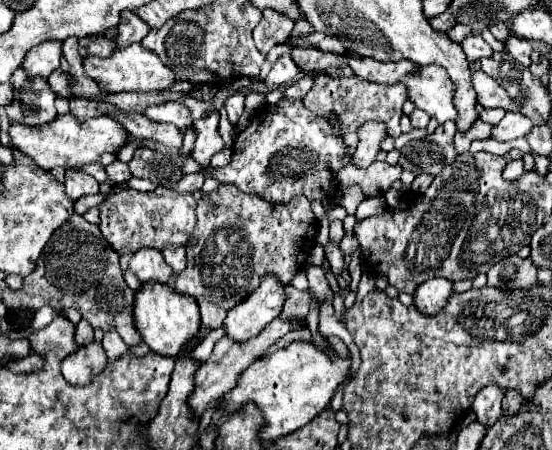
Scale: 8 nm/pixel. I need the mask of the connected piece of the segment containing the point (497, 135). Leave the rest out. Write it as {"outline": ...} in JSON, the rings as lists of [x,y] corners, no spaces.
{"outline":[[[507,112],[505,118],[495,124],[491,128],[491,138],[495,140],[515,140],[515,138],[523,138],[531,132],[533,124],[527,116],[519,114],[519,112]]]}

